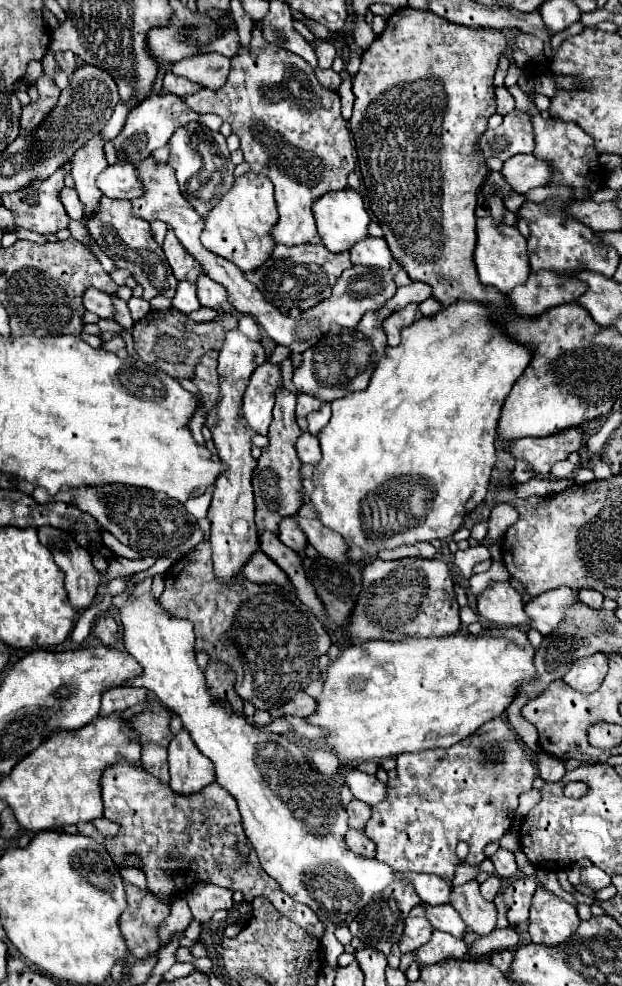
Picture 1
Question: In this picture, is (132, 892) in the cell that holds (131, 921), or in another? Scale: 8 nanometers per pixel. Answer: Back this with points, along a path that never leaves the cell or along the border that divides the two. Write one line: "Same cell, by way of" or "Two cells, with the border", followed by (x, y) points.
Same cell, by way of (133, 907)

